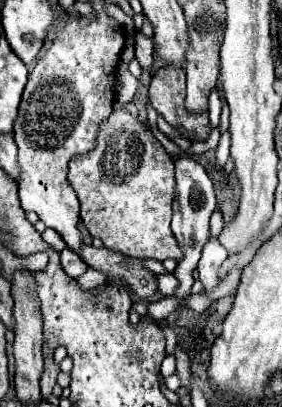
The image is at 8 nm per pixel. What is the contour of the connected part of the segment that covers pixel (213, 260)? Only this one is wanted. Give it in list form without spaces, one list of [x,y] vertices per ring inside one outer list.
[[[210,238],[198,262],[198,272],[200,272],[200,282],[204,284],[204,292],[212,292],[220,284],[218,270],[226,258],[228,258],[228,252],[220,246],[216,238]]]

